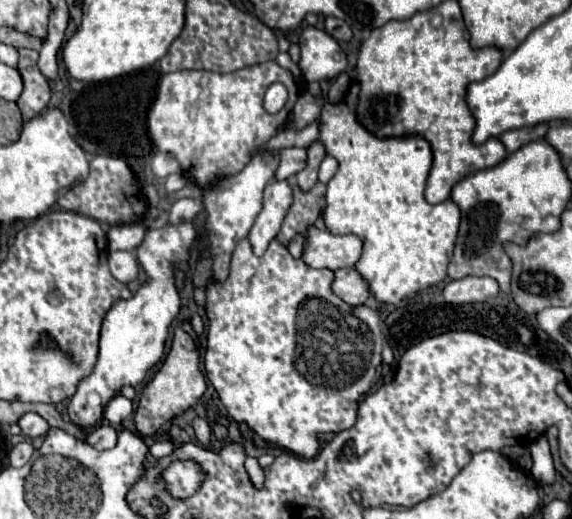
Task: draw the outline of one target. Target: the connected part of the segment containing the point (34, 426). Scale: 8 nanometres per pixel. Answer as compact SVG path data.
M25 413L25 415L19 419L19 427L21 427L21 431L23 431L27 437L31 437L31 439L41 437L41 435L45 435L45 433L49 431L49 423L47 423L41 415L37 415L37 413Z

